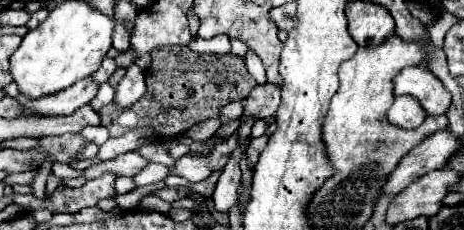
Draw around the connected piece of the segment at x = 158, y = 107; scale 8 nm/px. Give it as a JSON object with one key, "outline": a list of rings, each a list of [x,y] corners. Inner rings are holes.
{"outline":[[[167,45],[151,53],[153,63],[147,71],[147,93],[133,107],[119,107],[115,103],[99,109],[101,125],[109,129],[111,137],[121,137],[127,131],[151,127],[157,139],[173,139],[185,133],[185,129],[215,117],[219,107],[231,101],[243,101],[247,93],[257,85],[255,79],[247,73],[245,61],[233,53],[217,55],[217,53],[195,53],[189,47]],[[215,71],[221,71],[223,79],[219,81],[219,89],[215,89],[215,81],[207,85],[207,77],[215,77]]]}

